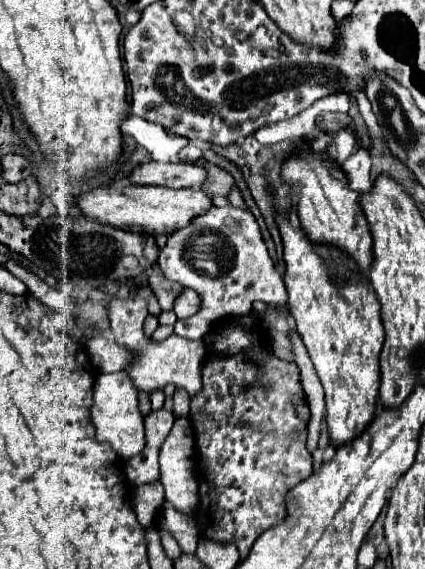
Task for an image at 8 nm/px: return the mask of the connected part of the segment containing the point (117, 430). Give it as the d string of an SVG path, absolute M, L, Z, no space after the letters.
M122 372L114 374L100 374L94 382L94 402L90 406L90 418L96 428L96 440L108 442L112 450L122 458L130 460L132 456L140 454L146 440L144 440L144 418L138 410L138 398L134 386L130 386L130 378Z

